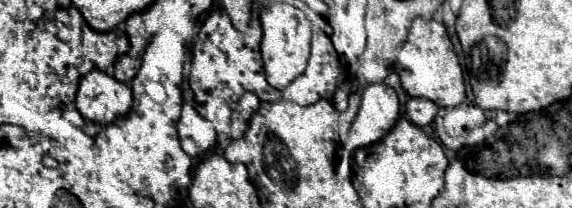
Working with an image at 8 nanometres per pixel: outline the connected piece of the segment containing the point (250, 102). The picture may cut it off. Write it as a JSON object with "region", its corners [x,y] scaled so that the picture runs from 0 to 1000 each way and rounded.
{"region":[[[430,442],[427,462],[420,462],[420,471],[416,471],[413,519],[420,519],[420,529],[427,529],[427,538],[441,548],[441,538],[451,519],[451,471],[448,471],[444,452],[434,452],[434,442]]]}

